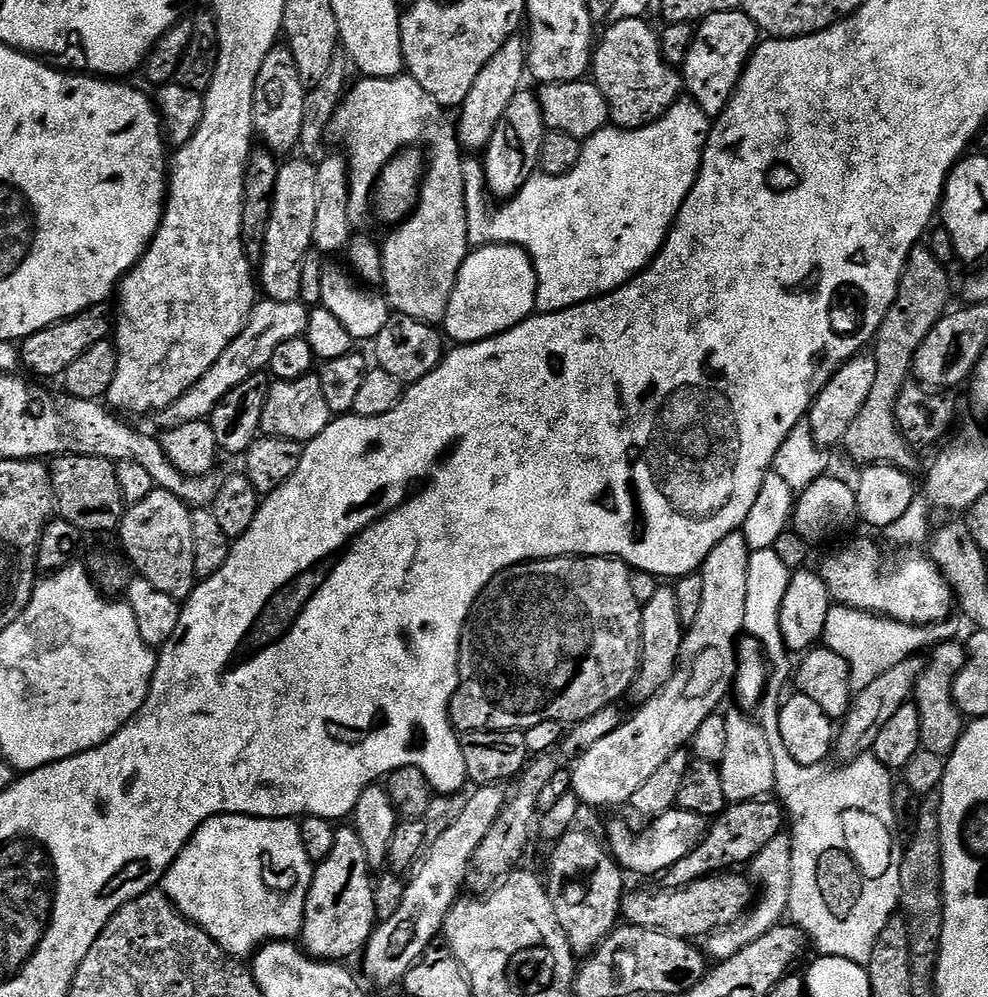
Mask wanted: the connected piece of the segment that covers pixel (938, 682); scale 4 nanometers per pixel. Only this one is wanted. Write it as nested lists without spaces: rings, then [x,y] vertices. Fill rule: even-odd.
[[[959,642],[938,643],[931,649],[932,657],[921,667],[920,676],[916,679],[914,703],[922,718],[923,751],[949,757],[960,741],[960,734],[966,727],[965,717],[960,715],[958,706],[952,700],[952,681],[962,670],[968,657],[965,645]]]

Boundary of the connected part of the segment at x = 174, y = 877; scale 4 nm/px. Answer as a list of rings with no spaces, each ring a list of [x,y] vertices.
[[[211,816],[169,866],[162,881],[162,891],[184,917],[208,932],[228,955],[248,958],[269,942],[292,942],[303,933],[304,907],[313,875],[314,862],[306,854],[300,824],[295,819]]]

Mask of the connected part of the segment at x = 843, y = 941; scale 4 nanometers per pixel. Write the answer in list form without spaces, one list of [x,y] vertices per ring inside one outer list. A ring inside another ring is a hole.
[[[772,548],[752,553],[744,623],[745,633],[763,646],[772,673],[764,698],[760,701],[758,723],[766,734],[766,742],[770,742],[770,754],[774,757],[774,792],[790,821],[792,881],[787,915],[791,923],[803,929],[805,937],[811,943],[812,940],[816,943],[817,953],[850,958],[850,962],[867,966],[872,957],[874,942],[878,942],[878,934],[882,934],[882,926],[886,926],[889,918],[897,915],[900,903],[900,867],[905,845],[902,840],[900,844],[896,837],[898,825],[892,805],[893,773],[871,754],[841,763],[836,776],[828,776],[827,767],[819,764],[802,766],[794,762],[794,758],[790,758],[790,750],[786,750],[786,742],[782,739],[780,706],[783,681],[787,674],[789,677],[792,665],[790,666],[790,653],[782,638],[780,618],[791,573],[791,569],[783,565],[782,558]]]

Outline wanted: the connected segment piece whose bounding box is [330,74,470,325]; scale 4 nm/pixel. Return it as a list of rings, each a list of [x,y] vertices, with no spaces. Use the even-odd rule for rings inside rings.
[[[401,74],[389,80],[370,76],[357,81],[357,84],[355,81],[345,91],[344,99],[334,114],[330,129],[331,139],[336,139],[345,148],[343,151],[348,161],[348,215],[356,222],[360,222],[367,212],[369,215],[382,170],[394,157],[406,148],[423,146],[426,149],[428,161],[420,203],[407,220],[395,225],[389,231],[392,233],[389,234],[388,241],[383,241],[380,257],[384,270],[382,292],[387,296],[389,305],[396,312],[435,325],[443,321],[446,306],[450,306],[450,294],[454,290],[454,282],[458,282],[458,270],[462,270],[462,262],[470,251],[464,177],[466,152],[460,147],[460,135],[456,133],[455,123],[451,119],[448,121],[449,113],[429,92],[422,90],[422,86],[413,76]]]

